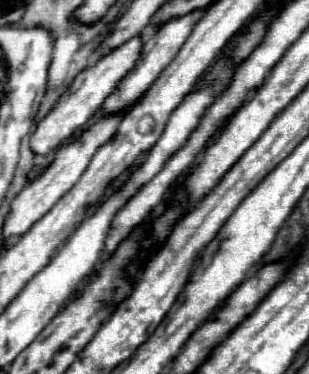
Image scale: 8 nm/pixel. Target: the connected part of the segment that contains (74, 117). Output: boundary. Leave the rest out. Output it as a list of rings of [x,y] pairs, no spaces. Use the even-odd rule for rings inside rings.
[[[135,36],[135,38],[127,40],[123,46],[111,50],[95,66],[81,70],[77,74],[77,78],[73,80],[73,84],[69,86],[69,90],[61,96],[57,106],[37,124],[37,130],[31,136],[31,150],[37,156],[47,156],[53,150],[57,150],[61,144],[69,142],[77,130],[83,130],[95,118],[95,114],[101,110],[107,96],[111,96],[111,92],[119,86],[119,82],[125,78],[125,74],[135,66],[141,50],[143,50],[143,38]]]

